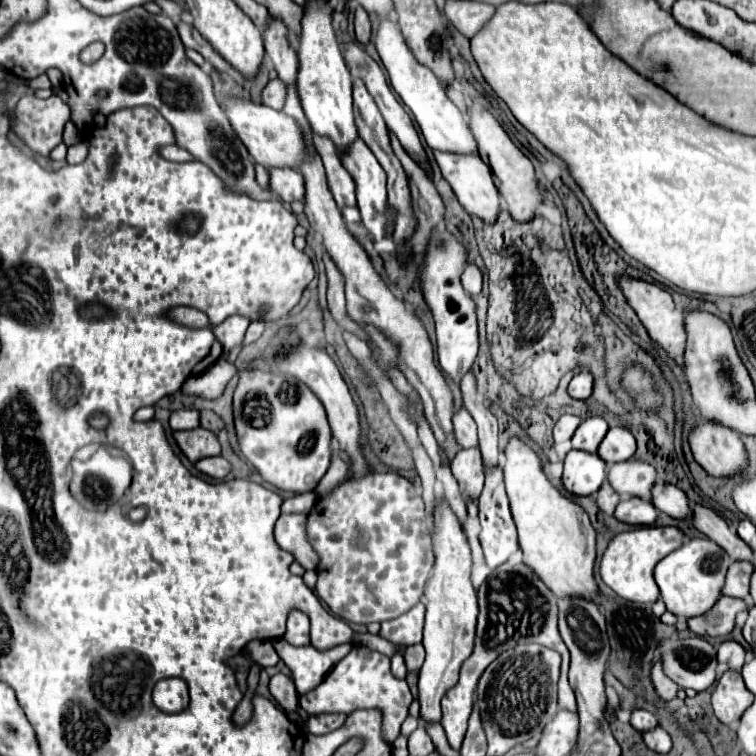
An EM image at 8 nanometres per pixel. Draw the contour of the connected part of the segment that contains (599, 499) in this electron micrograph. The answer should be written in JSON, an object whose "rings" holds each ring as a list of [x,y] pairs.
{"rings":[[[600,489],[600,493],[596,495],[596,503],[598,503],[598,507],[600,507],[604,513],[612,515],[614,509],[616,509],[616,505],[620,503],[620,495],[618,495],[614,489],[608,489],[606,493]]]}

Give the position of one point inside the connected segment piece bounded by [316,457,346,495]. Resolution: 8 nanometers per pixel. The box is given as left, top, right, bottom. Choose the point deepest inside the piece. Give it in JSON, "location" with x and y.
{"location":[336,474]}

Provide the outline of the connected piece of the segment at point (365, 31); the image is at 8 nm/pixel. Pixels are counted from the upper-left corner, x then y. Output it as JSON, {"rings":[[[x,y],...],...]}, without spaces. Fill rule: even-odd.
{"rings":[[[356,7],[354,11],[354,29],[356,29],[356,39],[364,45],[370,39],[370,17],[362,7]]]}

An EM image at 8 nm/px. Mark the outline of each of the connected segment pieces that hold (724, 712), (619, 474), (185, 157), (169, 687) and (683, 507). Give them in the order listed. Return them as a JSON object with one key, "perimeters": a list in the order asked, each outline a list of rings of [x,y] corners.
{"perimeters":[[[[726,671],[714,685],[712,709],[714,715],[726,725],[734,725],[752,705],[752,701],[754,695],[750,695],[738,671]]],[[[628,459],[608,467],[608,481],[620,495],[634,495],[650,501],[652,487],[658,481],[658,471],[650,463]]],[[[168,145],[168,147],[164,147],[164,149],[160,151],[160,155],[166,157],[166,159],[170,159],[170,161],[196,161],[196,157],[192,157],[186,149],[182,149],[182,147],[178,147],[178,145]]],[[[162,679],[156,683],[152,700],[164,713],[180,713],[188,707],[188,687],[184,679]]],[[[658,483],[654,487],[654,507],[658,511],[674,517],[674,519],[692,519],[692,507],[688,505],[688,497],[682,489],[668,483]]]]}

